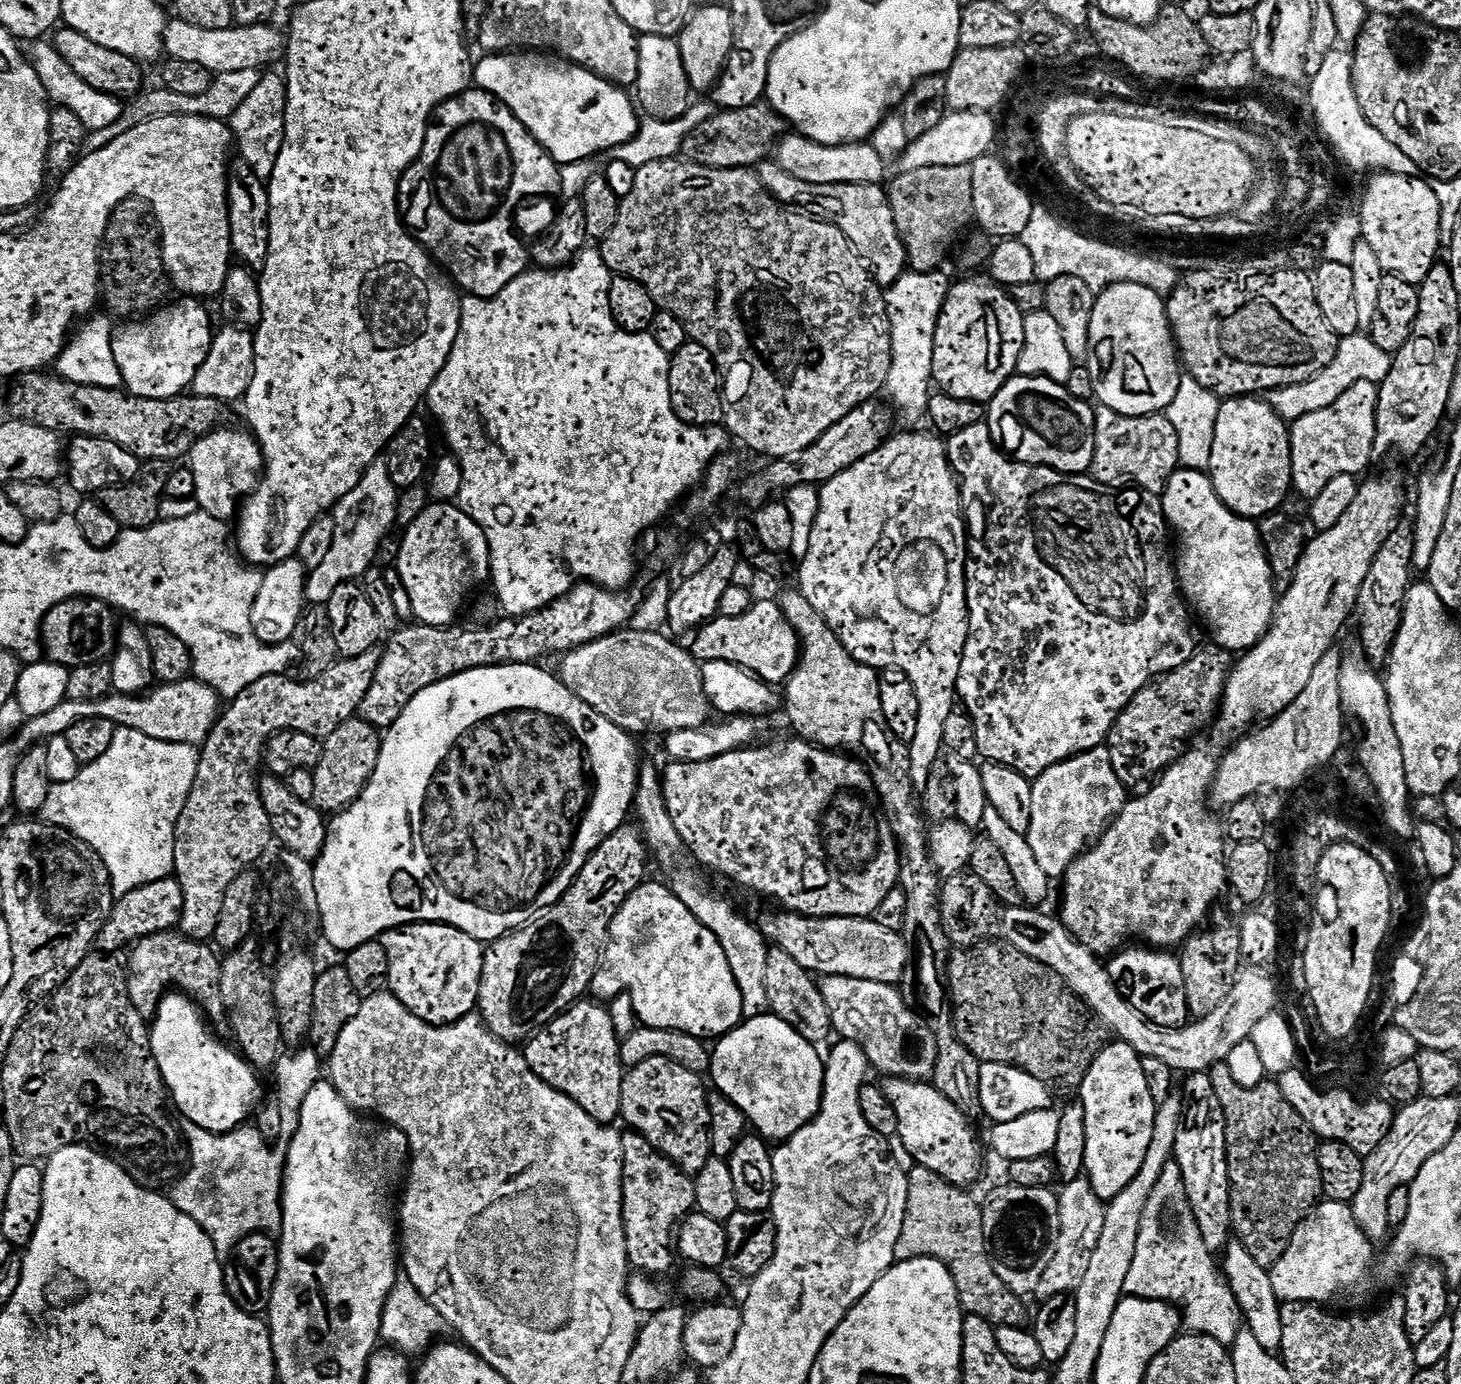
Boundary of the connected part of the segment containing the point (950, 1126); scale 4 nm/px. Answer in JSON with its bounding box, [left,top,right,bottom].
[882,1078,984,1186]

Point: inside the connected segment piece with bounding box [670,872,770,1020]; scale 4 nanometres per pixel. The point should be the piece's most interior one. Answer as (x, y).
(743, 944)

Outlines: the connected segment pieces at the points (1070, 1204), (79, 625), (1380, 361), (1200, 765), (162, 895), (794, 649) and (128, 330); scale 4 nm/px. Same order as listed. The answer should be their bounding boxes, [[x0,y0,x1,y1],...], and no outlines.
[[1035,1178,1105,1301],[40,598,118,670],[1267,334,1393,422],[1058,747,1229,958],[96,878,183,954],[690,599,801,686],[114,298,214,400]]

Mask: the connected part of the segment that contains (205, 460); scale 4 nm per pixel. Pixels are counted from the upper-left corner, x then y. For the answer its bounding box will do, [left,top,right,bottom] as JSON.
[190,426,264,522]

